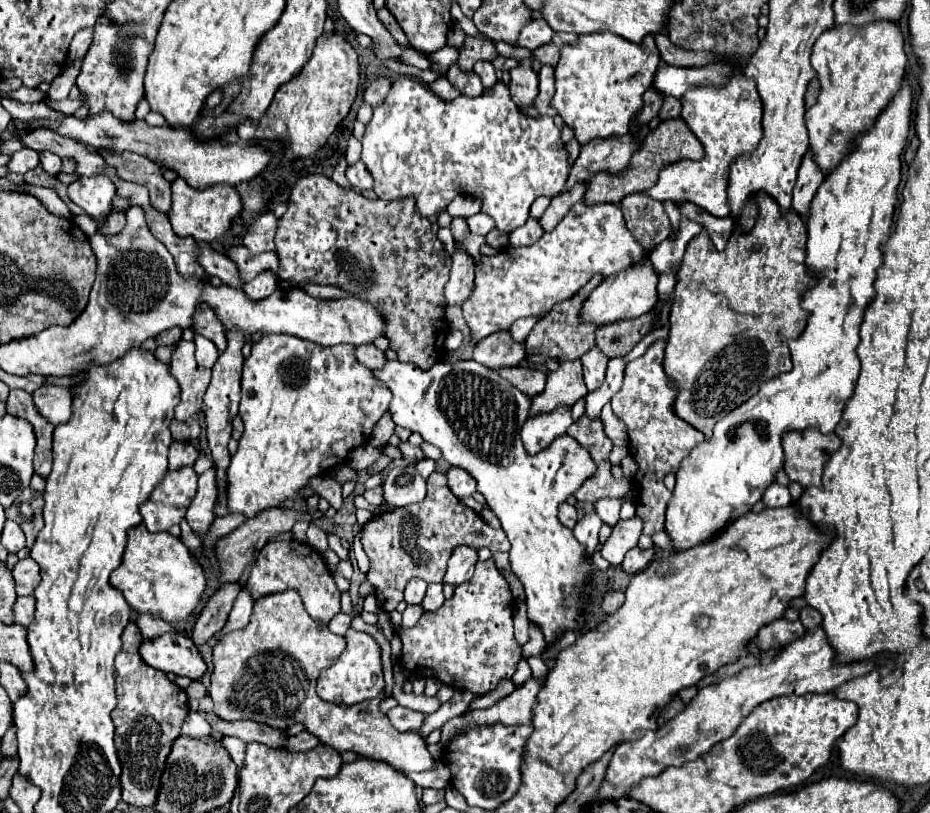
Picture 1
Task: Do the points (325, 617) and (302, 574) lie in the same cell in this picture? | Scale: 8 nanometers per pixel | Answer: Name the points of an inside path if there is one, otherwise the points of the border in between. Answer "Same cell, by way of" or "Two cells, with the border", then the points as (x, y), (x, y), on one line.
Same cell, by way of (315, 602)

